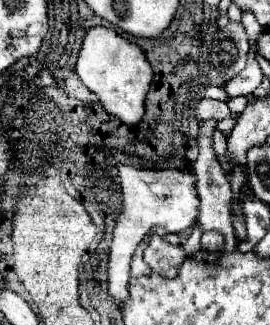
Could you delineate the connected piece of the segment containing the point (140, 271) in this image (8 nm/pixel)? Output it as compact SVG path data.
M148 235L134 252L130 264L130 273L132 277L141 277L151 273L151 269L143 260L143 252L148 246L150 236L151 235Z

